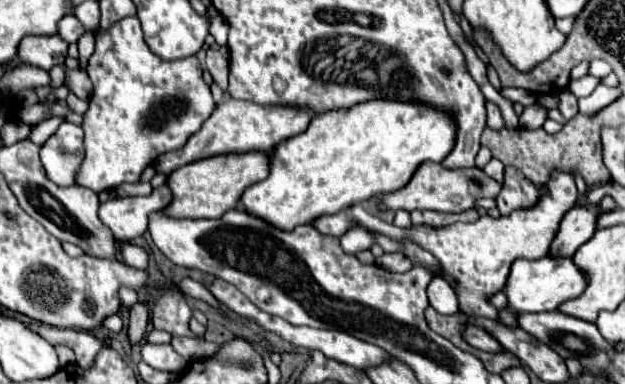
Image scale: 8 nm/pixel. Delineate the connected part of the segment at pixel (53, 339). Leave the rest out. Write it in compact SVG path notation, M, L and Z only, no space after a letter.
M30 322L28 328L38 332L52 346L54 344L64 344L64 346L72 348L74 354L76 354L76 364L80 368L94 366L94 360L96 360L98 352L102 350L102 342L88 332L64 330L64 328L54 328L54 326L48 326L48 324L38 324L38 322Z

